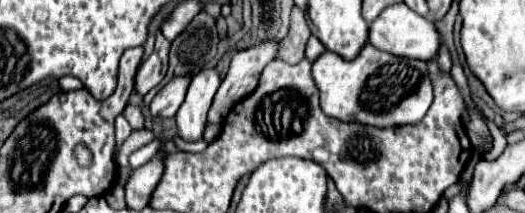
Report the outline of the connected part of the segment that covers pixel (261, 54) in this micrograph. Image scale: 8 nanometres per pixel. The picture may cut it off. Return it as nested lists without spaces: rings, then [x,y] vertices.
[[[272,39],[250,47],[248,51],[238,51],[234,55],[228,75],[224,77],[222,85],[216,91],[214,103],[208,113],[208,123],[224,121],[232,105],[256,89],[262,69],[272,59],[276,59],[278,51],[280,51],[280,39]]]

